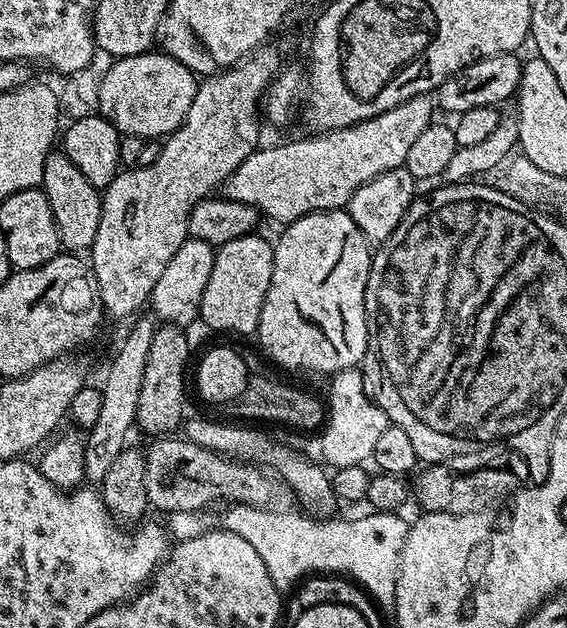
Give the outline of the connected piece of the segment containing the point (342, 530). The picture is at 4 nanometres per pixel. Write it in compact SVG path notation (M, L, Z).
M232 505L229 510L223 528L242 535L262 555L262 563L266 563L277 589L291 590L309 575L343 575L363 586L381 610L395 610L398 567L409 527L399 512L368 511L365 517L336 521L313 519L300 511L260 509L257 505Z

